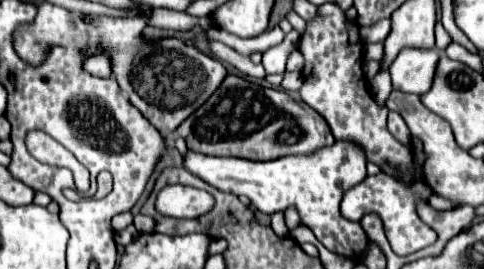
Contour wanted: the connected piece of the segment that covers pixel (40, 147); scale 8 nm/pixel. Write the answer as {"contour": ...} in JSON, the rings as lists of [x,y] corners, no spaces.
{"contour":[[[30,132],[26,136],[26,146],[30,150],[30,154],[50,166],[66,166],[74,172],[74,176],[88,176],[88,186],[76,186],[80,192],[86,192],[90,188],[90,174],[86,172],[86,168],[76,160],[76,156],[72,152],[68,152],[62,144],[58,144],[52,136],[46,136],[44,132]]]}

